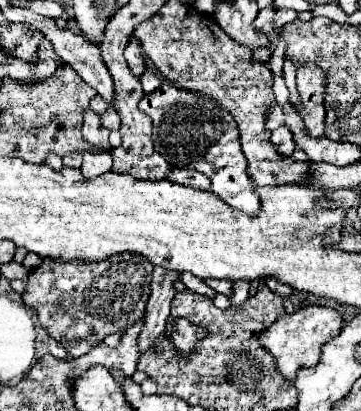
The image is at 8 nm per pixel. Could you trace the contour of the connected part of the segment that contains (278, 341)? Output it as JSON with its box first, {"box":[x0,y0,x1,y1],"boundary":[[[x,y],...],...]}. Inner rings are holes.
{"box":[259,305,341,383],"boundary":[[[309,305],[293,315],[283,315],[273,323],[269,329],[265,329],[259,335],[261,345],[273,355],[275,367],[281,373],[281,377],[291,383],[297,369],[301,367],[315,367],[321,357],[321,347],[333,339],[341,331],[341,315],[329,307]]]}

